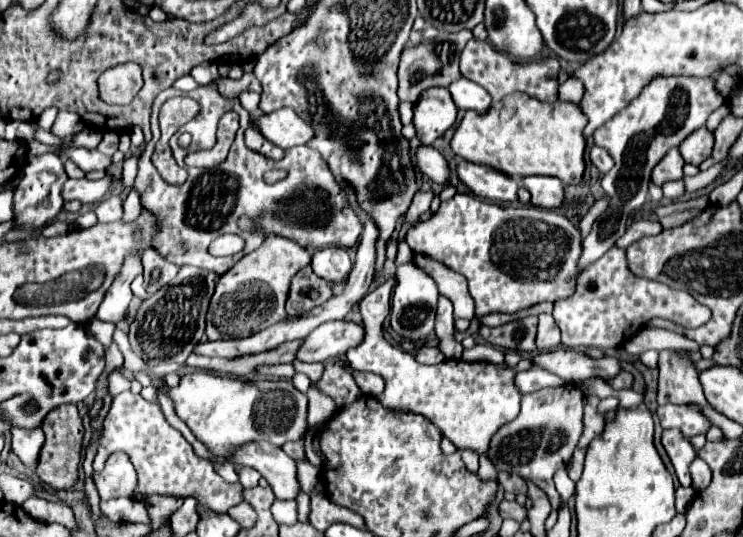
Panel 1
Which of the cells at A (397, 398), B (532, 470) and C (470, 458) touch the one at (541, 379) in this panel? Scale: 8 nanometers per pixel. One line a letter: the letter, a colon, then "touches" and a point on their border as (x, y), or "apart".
A: touches (516, 385)
B: touches (543, 388)
C: apart

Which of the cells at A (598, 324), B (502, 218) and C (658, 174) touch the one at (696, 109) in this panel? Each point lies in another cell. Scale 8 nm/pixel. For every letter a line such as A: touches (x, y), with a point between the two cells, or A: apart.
A: touches (597, 258)
B: touches (579, 256)
C: touches (660, 159)

